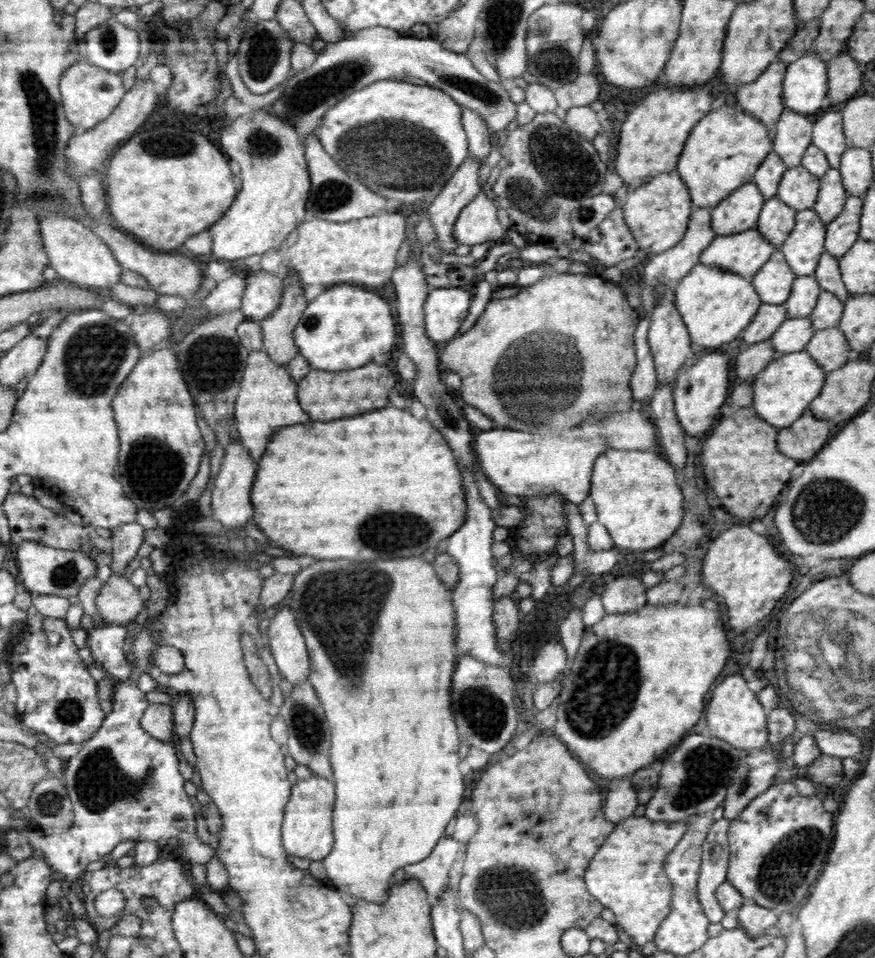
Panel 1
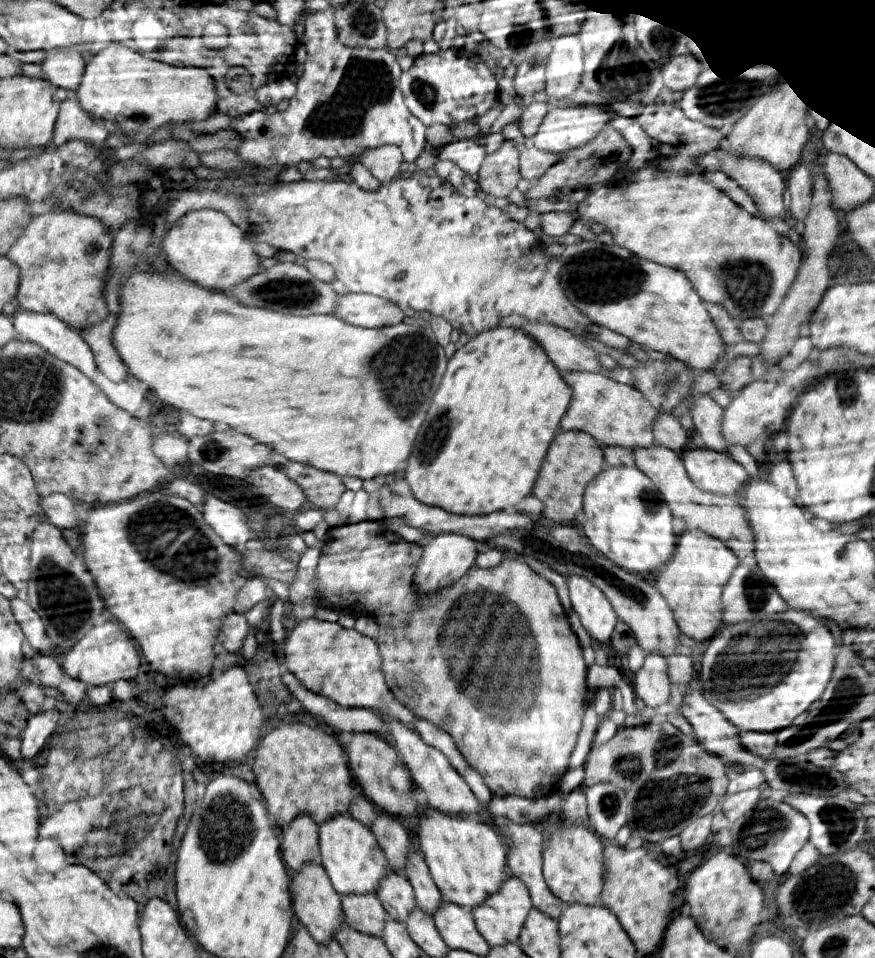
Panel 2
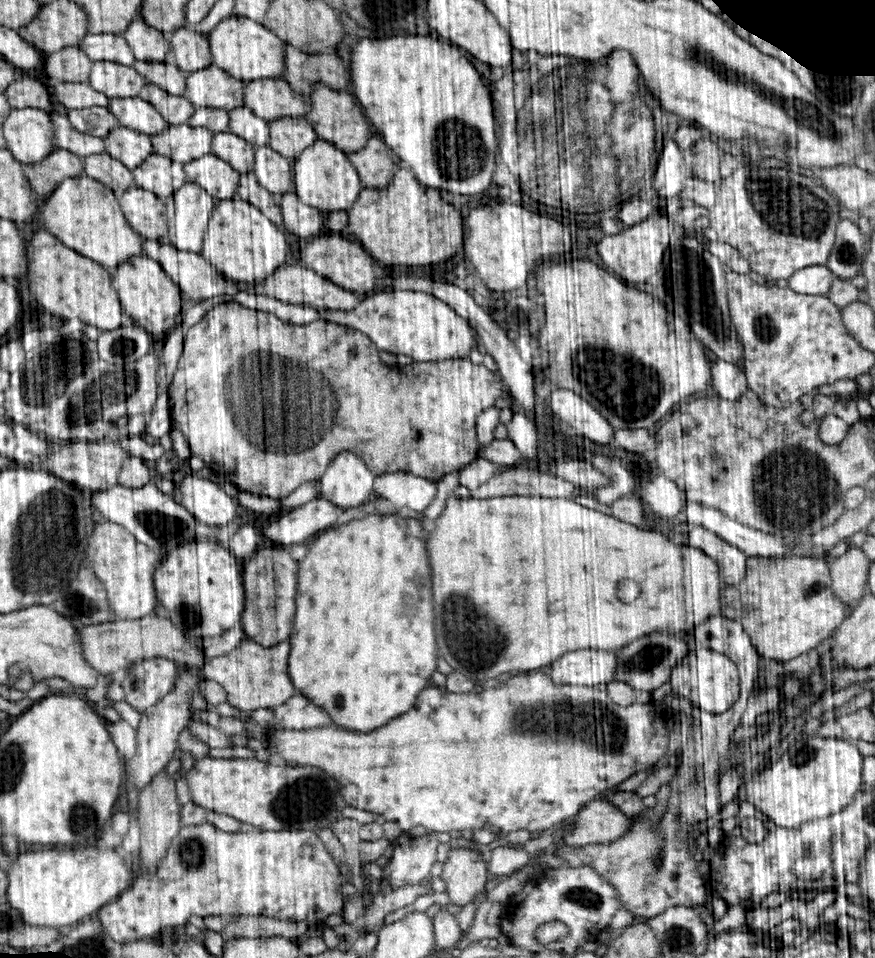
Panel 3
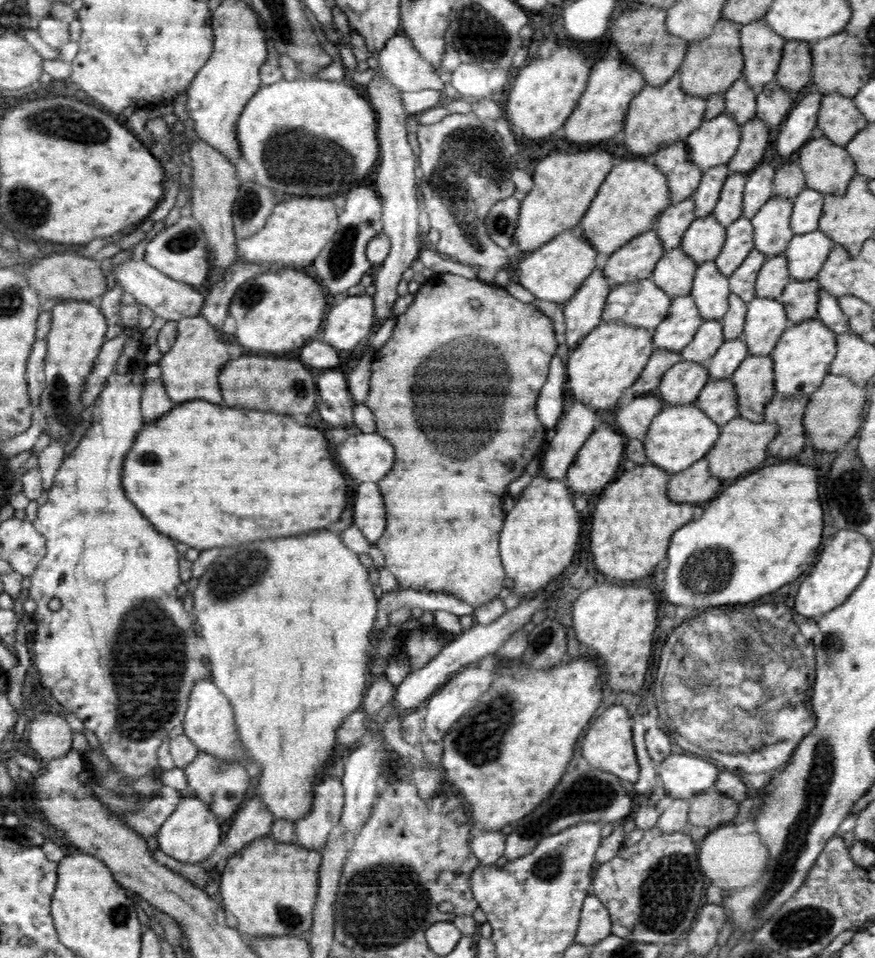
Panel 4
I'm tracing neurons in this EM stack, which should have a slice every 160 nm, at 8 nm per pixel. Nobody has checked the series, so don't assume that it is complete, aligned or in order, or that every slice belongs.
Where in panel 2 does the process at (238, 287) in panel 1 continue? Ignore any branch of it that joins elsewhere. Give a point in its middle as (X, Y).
(706, 415)

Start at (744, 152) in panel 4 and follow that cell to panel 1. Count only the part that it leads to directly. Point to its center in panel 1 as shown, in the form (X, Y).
(845, 77)

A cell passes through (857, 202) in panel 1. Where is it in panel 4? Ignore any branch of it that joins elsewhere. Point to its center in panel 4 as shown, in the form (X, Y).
(743, 283)

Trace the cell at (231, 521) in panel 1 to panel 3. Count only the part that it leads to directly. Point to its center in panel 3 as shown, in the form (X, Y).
(298, 712)

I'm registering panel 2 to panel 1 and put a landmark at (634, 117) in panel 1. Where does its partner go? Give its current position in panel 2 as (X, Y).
(672, 886)

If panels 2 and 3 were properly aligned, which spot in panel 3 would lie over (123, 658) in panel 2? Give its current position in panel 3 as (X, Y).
(611, 252)

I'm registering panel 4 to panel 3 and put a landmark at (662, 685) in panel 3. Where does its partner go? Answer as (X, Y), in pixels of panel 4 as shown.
(185, 778)

